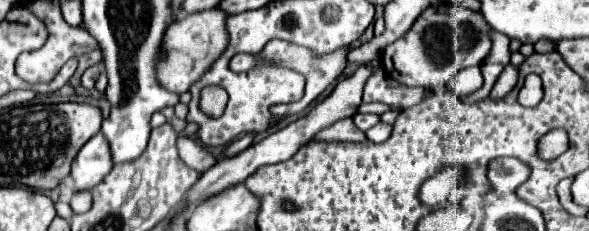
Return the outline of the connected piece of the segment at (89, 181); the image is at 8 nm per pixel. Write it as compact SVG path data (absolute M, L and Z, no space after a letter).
M102 133L94 135L76 155L72 163L72 179L76 191L90 191L98 185L114 167L112 153L108 151L108 141Z

